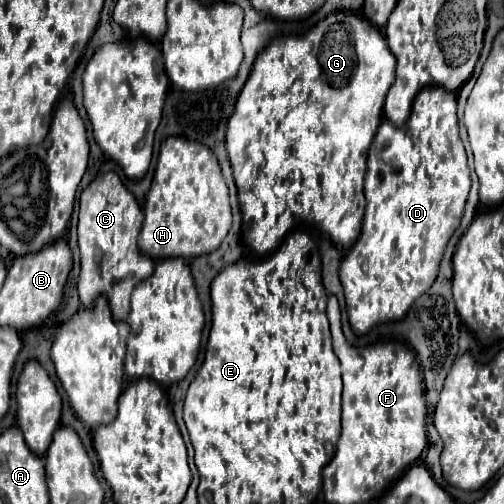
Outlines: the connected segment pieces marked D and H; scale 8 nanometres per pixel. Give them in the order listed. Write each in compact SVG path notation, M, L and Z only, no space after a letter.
M424 88L412 106L412 114L404 126L396 128L384 120L368 152L368 172L364 178L366 216L362 236L352 246L340 266L340 282L344 286L348 320L356 336L364 336L376 324L402 320L410 306L436 280L438 266L446 244L460 226L464 204L470 194L470 170L466 152L458 134L456 94L442 88Z
M166 138L160 148L160 158L156 164L152 186L146 194L144 216L146 218L138 238L138 246L142 254L146 254L152 260L166 260L166 258L192 260L196 256L210 254L212 250L216 250L232 226L232 212L230 212L228 186L222 178L220 164L212 154L212 150L200 146L198 142L188 142L186 138Z

